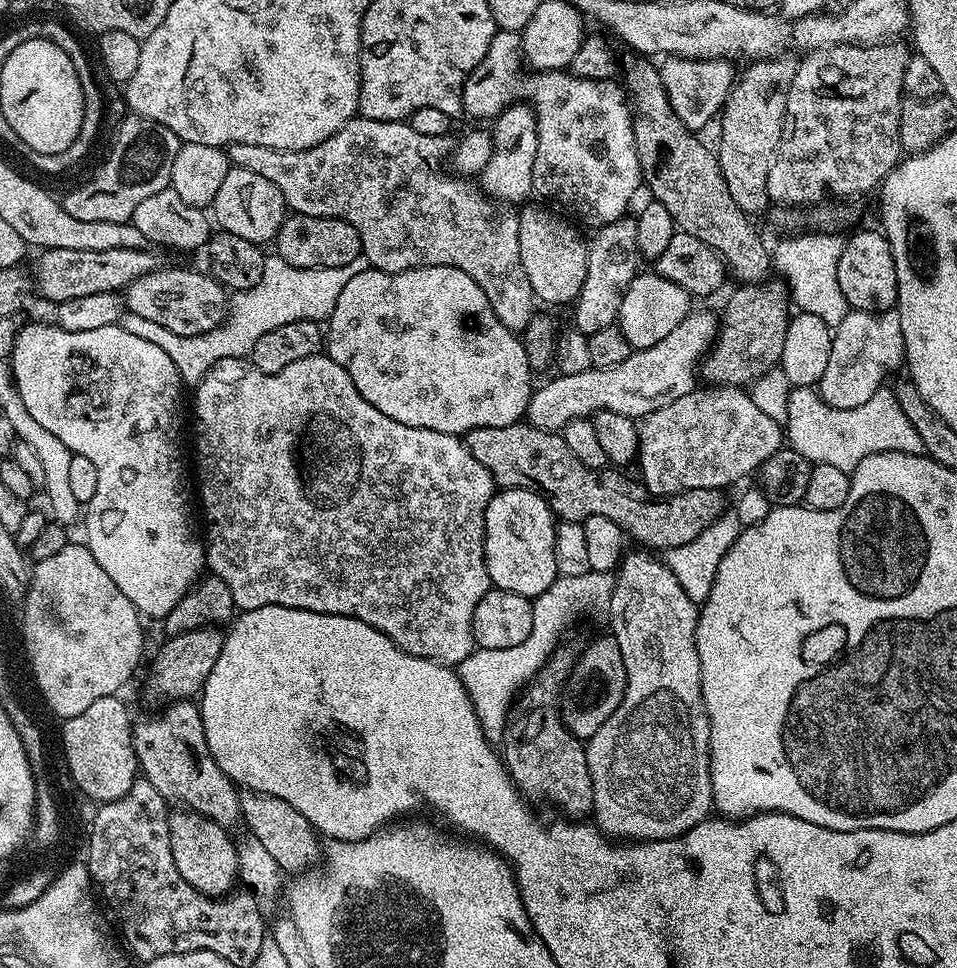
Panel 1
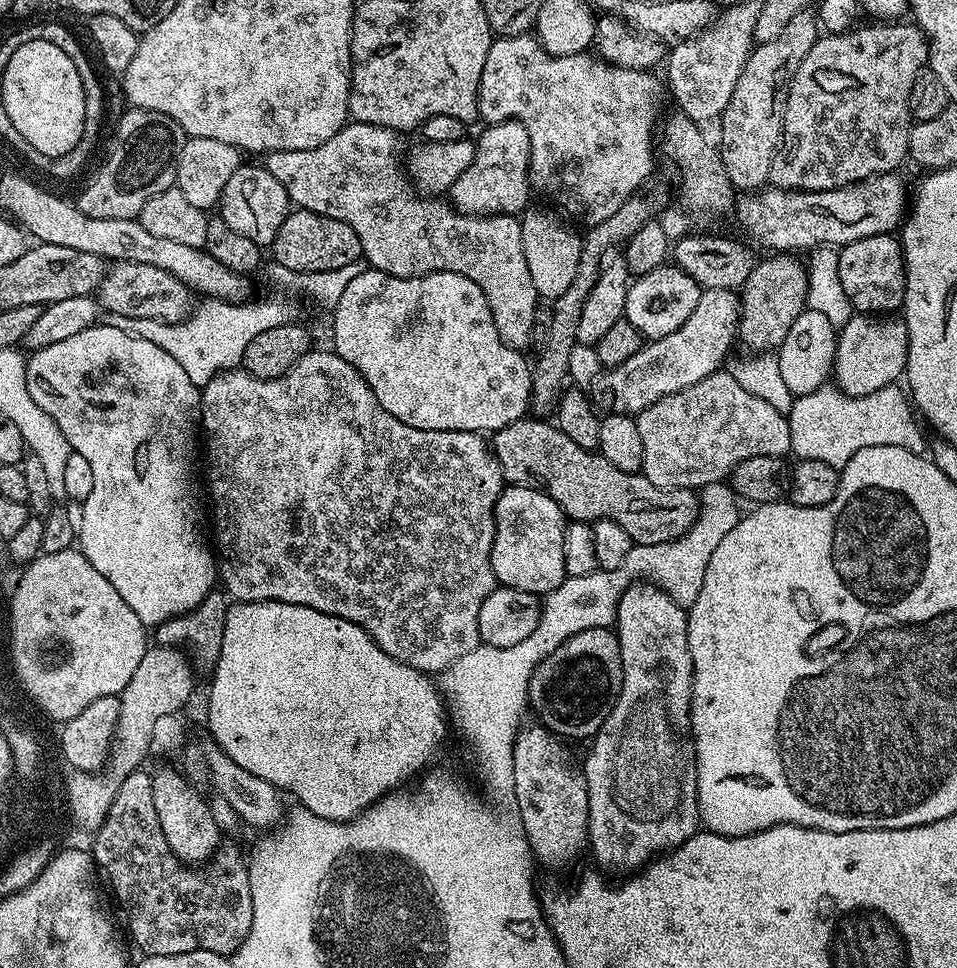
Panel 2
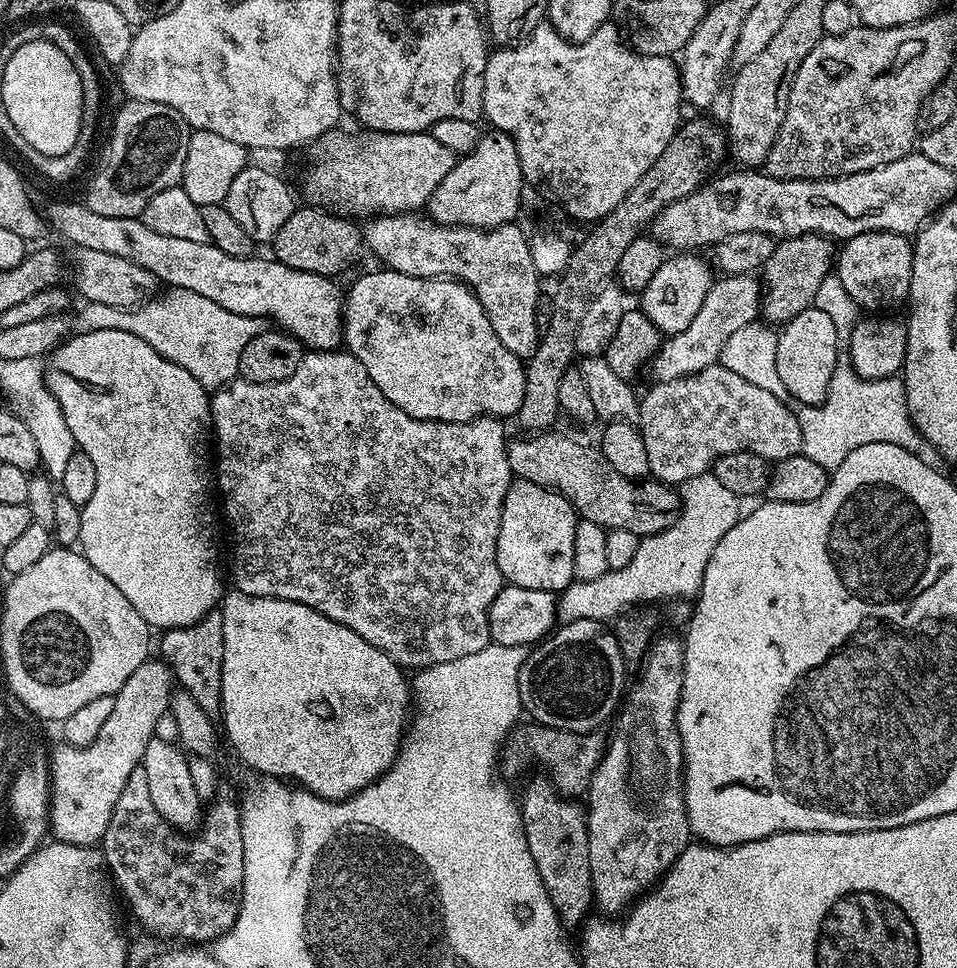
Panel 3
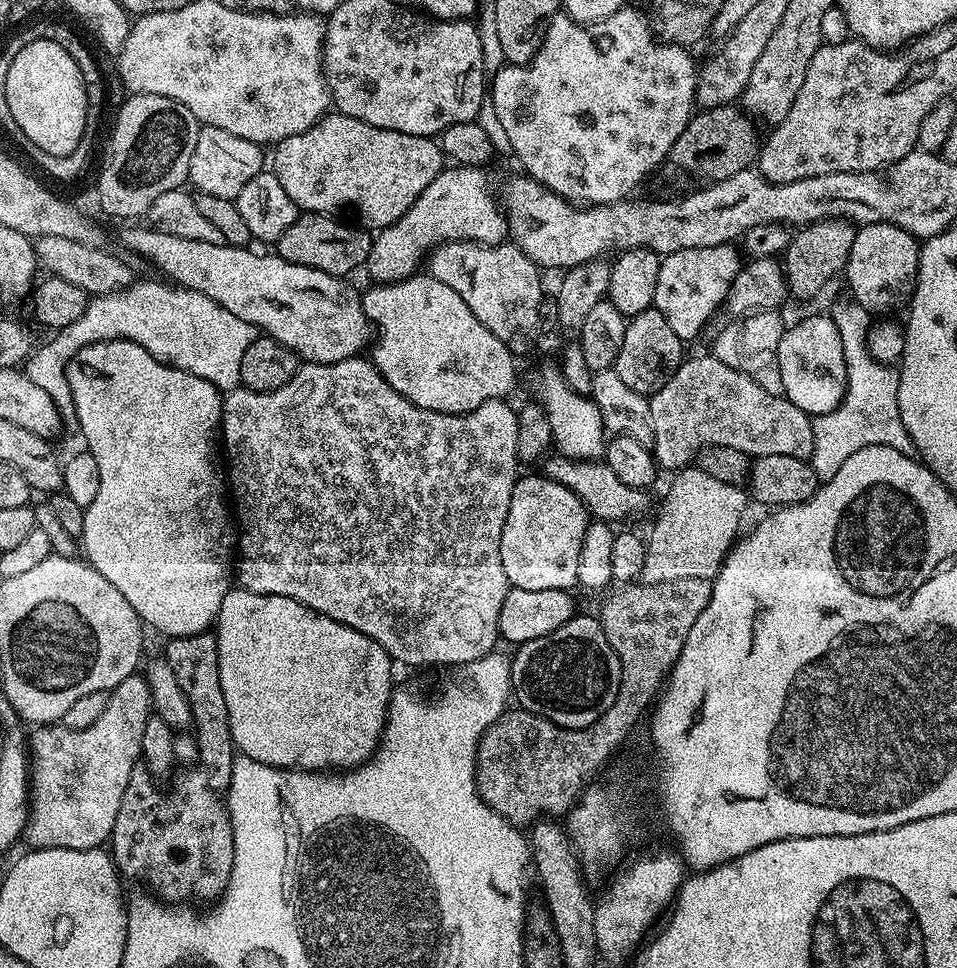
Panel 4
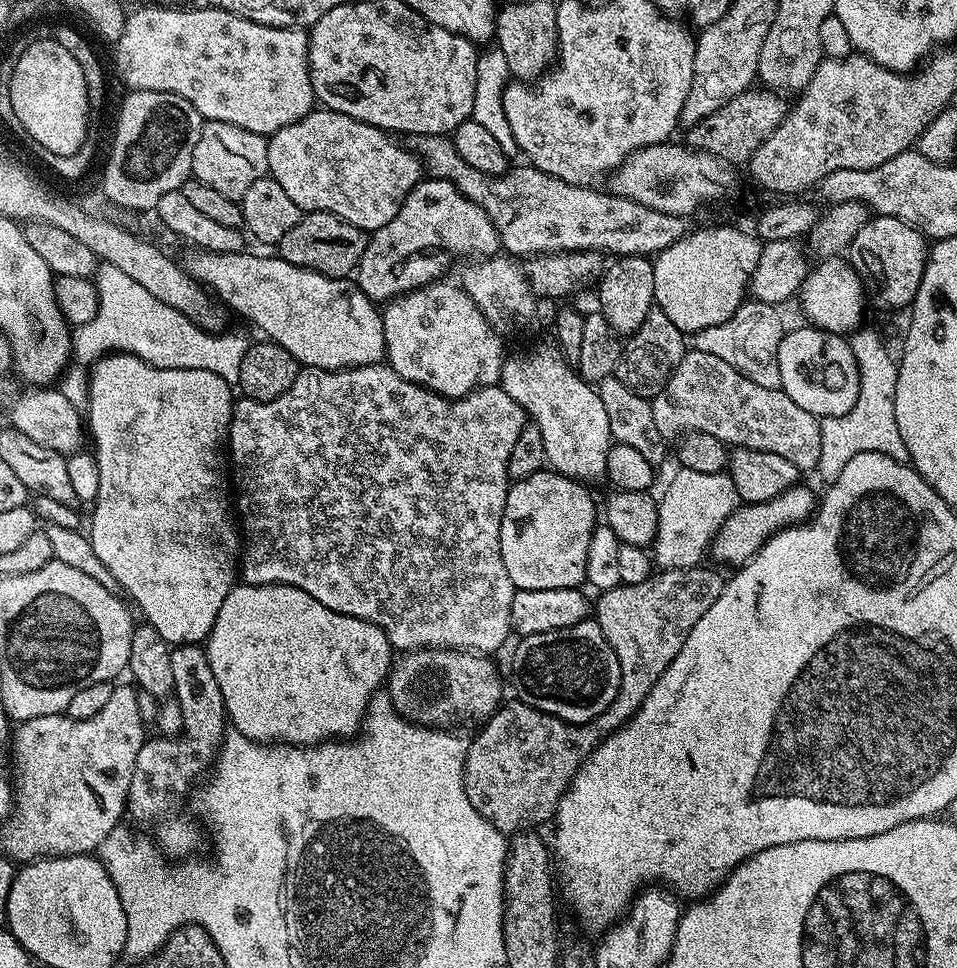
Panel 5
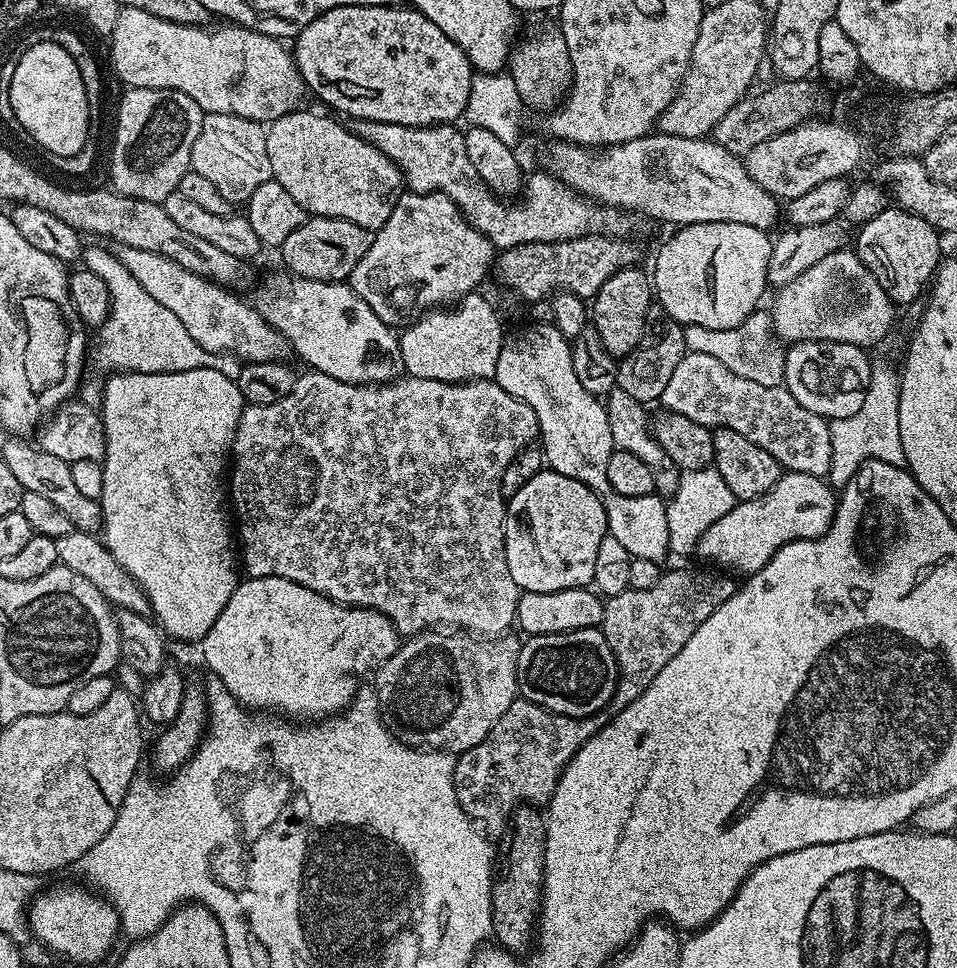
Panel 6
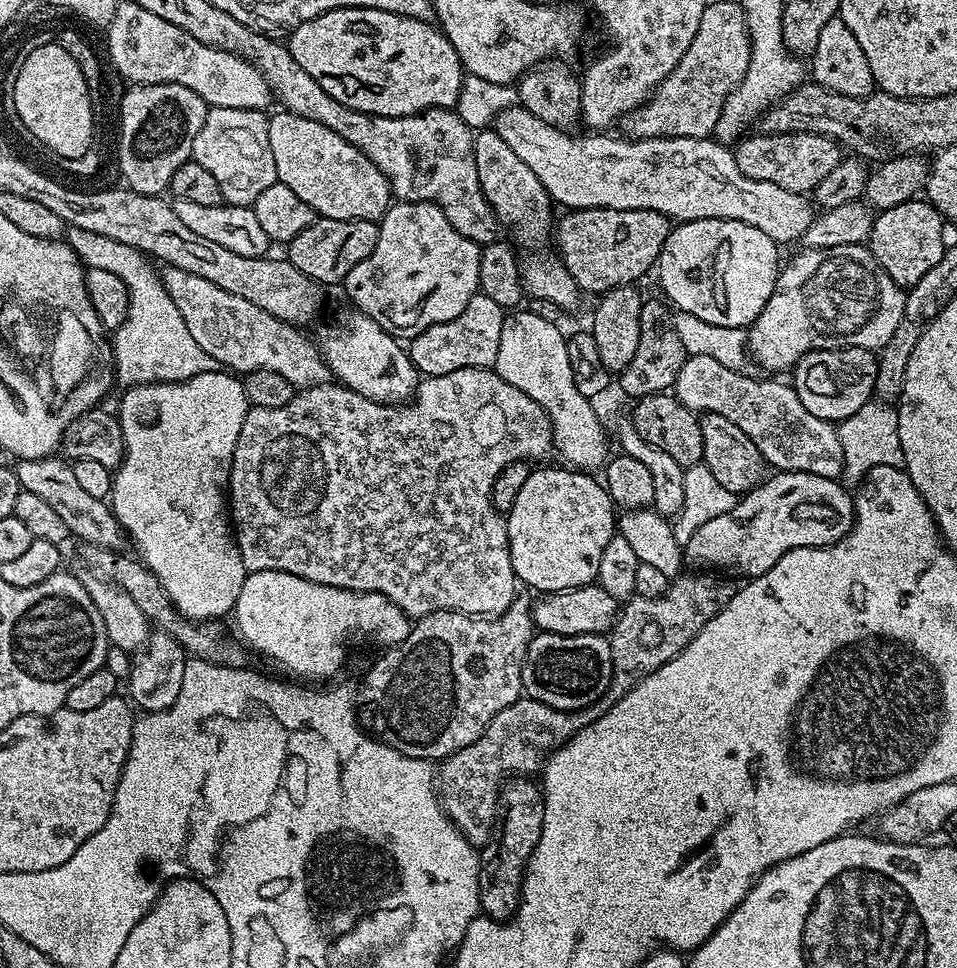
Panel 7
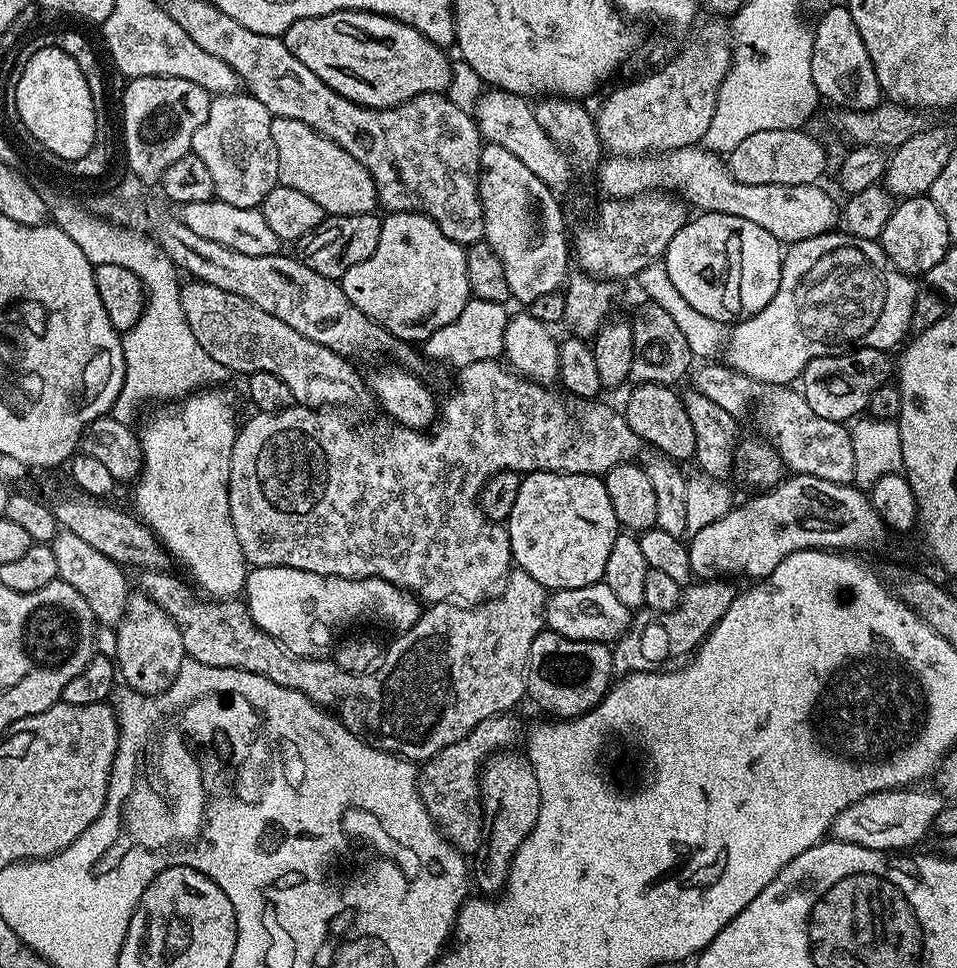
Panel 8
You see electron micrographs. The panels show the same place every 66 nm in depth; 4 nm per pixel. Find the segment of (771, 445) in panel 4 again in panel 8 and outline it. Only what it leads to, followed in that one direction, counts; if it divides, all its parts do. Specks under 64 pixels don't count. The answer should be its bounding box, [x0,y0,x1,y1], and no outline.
[695,362,855,486]

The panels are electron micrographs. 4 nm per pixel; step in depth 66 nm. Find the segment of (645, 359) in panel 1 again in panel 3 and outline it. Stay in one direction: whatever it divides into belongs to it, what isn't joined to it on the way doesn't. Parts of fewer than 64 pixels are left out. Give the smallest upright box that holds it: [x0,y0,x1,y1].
[650,275,762,382]

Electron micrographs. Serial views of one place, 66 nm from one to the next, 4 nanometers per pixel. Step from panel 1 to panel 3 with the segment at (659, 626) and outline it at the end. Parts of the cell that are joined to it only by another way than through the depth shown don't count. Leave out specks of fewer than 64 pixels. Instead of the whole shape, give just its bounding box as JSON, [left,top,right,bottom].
[586,636,693,914]

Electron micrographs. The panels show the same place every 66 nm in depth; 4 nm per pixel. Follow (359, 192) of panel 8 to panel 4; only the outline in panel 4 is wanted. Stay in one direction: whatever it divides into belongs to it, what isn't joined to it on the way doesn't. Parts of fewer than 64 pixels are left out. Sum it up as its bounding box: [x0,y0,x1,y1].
[270,110,446,230]

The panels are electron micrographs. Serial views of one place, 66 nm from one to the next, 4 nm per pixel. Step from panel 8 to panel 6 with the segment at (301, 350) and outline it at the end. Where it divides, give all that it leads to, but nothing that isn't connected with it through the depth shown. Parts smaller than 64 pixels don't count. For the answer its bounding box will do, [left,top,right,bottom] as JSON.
[114,243,290,364]

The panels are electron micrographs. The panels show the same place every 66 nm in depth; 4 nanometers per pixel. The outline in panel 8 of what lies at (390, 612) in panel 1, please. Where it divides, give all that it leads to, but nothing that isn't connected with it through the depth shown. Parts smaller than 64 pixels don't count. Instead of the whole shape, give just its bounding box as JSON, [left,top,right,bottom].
[228,360,642,606]

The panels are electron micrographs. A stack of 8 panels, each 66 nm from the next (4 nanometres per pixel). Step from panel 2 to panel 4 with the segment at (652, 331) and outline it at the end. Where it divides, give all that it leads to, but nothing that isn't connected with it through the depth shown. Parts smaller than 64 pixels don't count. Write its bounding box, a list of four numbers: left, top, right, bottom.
[652,243,742,342]

